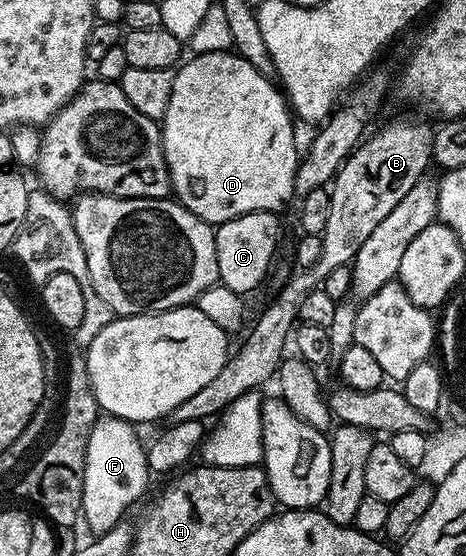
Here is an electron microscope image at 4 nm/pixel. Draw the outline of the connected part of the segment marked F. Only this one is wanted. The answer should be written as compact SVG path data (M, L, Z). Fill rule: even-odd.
M100 415L95 424L93 434L89 438L87 457L85 458L85 478L83 479L83 514L82 523L88 524L95 534L113 530L124 519L126 512L138 502L144 494L151 478L148 466L146 447L140 442L135 433L136 425L129 420L122 420L120 416Z

